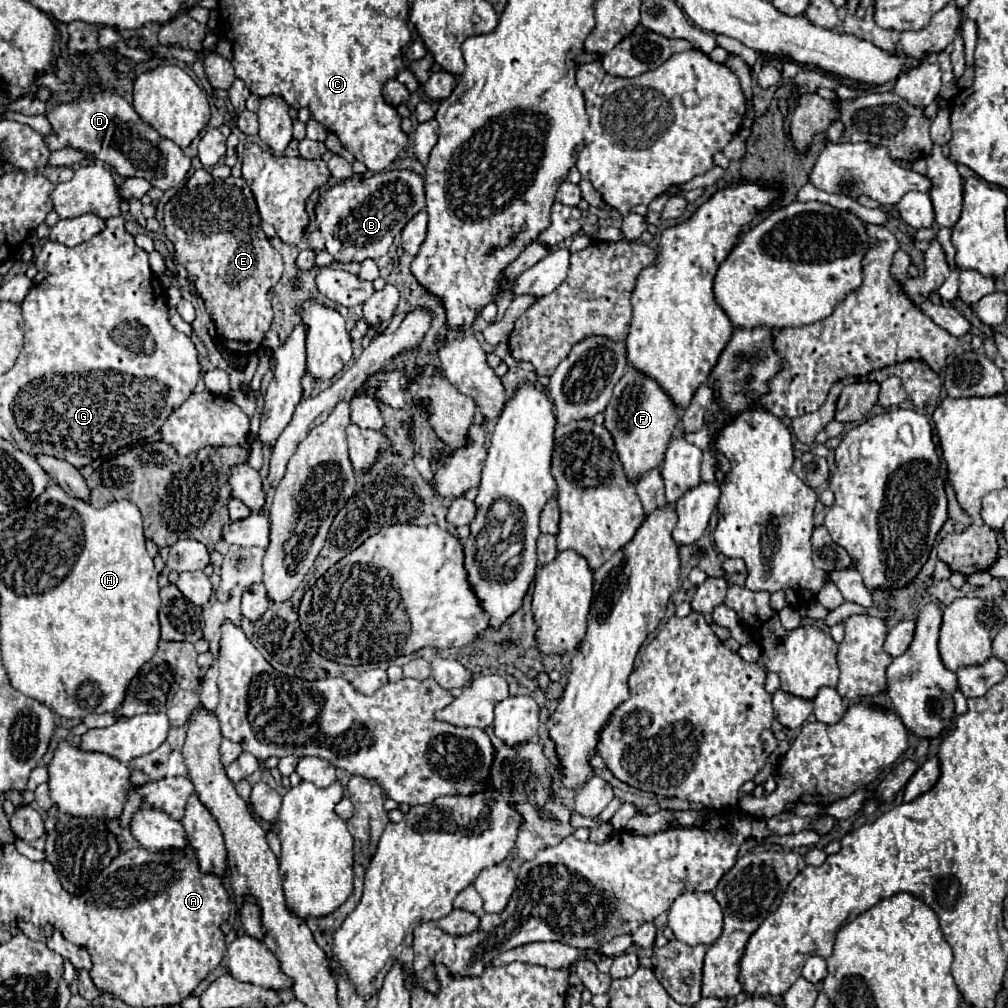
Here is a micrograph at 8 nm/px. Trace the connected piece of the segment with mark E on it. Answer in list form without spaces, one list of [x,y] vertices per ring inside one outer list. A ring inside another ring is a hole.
[[[206,169],[194,171],[194,175],[186,181],[186,185],[166,203],[164,207],[164,231],[166,237],[174,243],[176,261],[182,263],[188,271],[188,277],[200,291],[208,313],[216,323],[216,331],[224,345],[238,355],[254,353],[264,333],[272,323],[272,305],[268,301],[268,291],[282,277],[282,257],[270,245],[268,237],[260,229],[260,215],[256,209],[254,195],[246,181],[240,177],[214,179]]]

